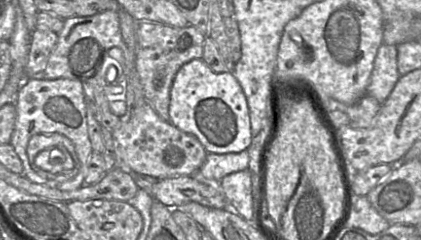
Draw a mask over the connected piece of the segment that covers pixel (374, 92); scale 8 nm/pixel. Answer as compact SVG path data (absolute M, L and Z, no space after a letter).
M383 43L375 56L367 94L382 105L400 77L397 68L396 46Z

